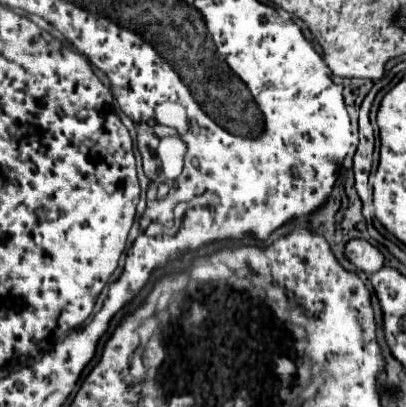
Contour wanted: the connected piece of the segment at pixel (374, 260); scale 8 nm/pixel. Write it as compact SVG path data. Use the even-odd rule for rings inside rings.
M353 239L345 245L345 257L349 263L367 275L379 271L383 267L383 255L379 253L377 247L367 243L365 239Z

